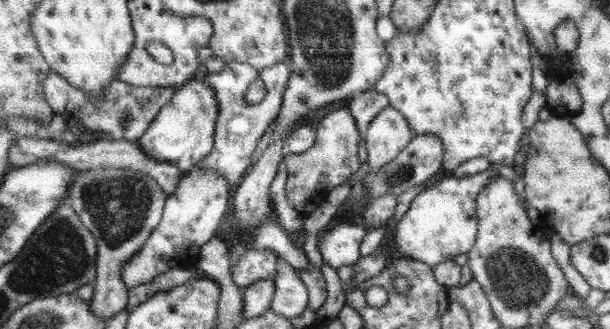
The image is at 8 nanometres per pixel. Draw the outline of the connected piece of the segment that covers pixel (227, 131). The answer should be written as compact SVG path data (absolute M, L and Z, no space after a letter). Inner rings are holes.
M232 62L226 64L222 71L210 72L208 76L201 77L209 86L215 89L215 97L218 100L218 116L214 136L214 148L206 158L202 158L196 167L200 169L214 169L222 175L226 175L226 181L233 190L242 178L252 168L252 154L258 146L258 140L264 136L272 122L277 120L283 105L283 95L290 77L290 68L287 62L275 66L256 70L245 63ZM256 78L261 78L266 85L266 97L258 104L247 104L244 96L248 87Z

